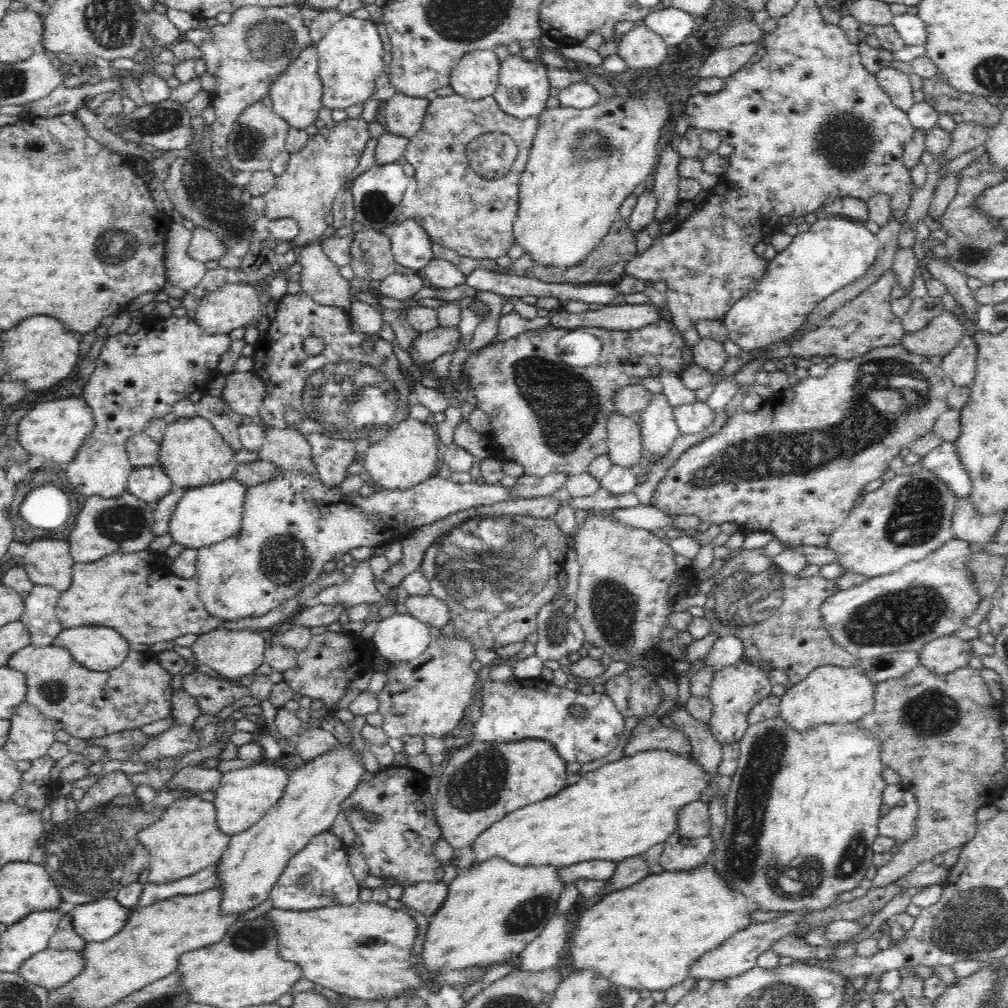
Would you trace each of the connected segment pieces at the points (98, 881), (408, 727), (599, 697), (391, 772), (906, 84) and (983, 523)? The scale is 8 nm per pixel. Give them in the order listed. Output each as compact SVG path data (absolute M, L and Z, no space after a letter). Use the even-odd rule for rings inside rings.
M106 804L55 824L40 846L44 849L43 866L64 902L70 907L114 899L123 886L138 881L140 872L150 868L150 854L138 841L138 832L158 822L164 811L166 808L155 808L146 813L136 806Z
M455 634L440 636L437 641L431 641L428 648L412 660L395 663L394 668L386 671L386 684L377 695L380 699L379 712L382 714L382 730L392 738L402 738L404 735L435 736L456 734L464 721L464 710L472 704L471 697L475 693L475 684L480 680L472 669L474 660L473 644Z
M541 677L515 682L487 680L480 693L481 716L473 724L474 739L482 742L514 742L535 738L547 740L556 747L558 755L569 762L581 765L610 754L624 732L624 720L616 705L604 693L582 694L566 687L558 687ZM572 705L586 709L584 718L574 718L569 711Z
M388 766L370 780L360 783L356 792L342 802L340 812L348 815L348 821L356 833L354 844L362 852L372 876L394 878L400 886L442 880L444 870L432 848L432 844L442 838L442 832L434 815L436 798L427 792L427 780L427 777L407 766ZM418 802L424 803L426 810L418 812ZM365 812L375 812L377 820L368 822Z
M893 67L876 72L878 84L891 98L893 104L903 112L908 113L914 106L913 86L908 74Z
M969 496L959 498L954 509L951 530L954 531L955 538L981 546L992 540L1006 511L1000 510L990 516L983 516L973 507Z

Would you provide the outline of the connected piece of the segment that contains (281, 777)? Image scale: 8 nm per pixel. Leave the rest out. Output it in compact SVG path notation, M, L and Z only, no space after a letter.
M258 763L230 770L223 774L213 801L217 813L217 826L230 836L240 834L256 824L283 798L289 775L273 763Z

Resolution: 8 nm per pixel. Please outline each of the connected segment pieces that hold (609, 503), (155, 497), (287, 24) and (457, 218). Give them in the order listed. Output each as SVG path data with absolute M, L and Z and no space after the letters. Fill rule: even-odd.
M603 487L590 496L570 498L568 503L575 510L596 509L599 511L606 511L613 508L625 509L640 504L633 492L614 495L606 491Z
M158 463L137 467L130 473L127 491L134 496L155 505L173 487L172 479Z
M301 5L242 6L237 8L228 24L214 23L204 28L189 29L182 34L183 40L189 40L202 51L206 72L217 78L216 90L210 93L210 105L214 107L216 121L212 125L211 156L217 160L227 156L229 134L233 131L240 114L257 100L269 96L272 81L303 51L308 45L314 45L309 28L304 25L300 14Z
M456 93L450 96L434 94L429 97L428 105L424 123L420 130L409 138L404 154L407 162L414 166L415 174L409 179L409 185L404 193L396 220L382 232L390 237L398 224L402 224L408 218L415 218L419 220L433 244L441 244L457 252L460 256L468 258L492 260L500 258L500 256L506 255L512 244L515 243L513 224L518 212L519 176L520 173L523 173L528 160L529 148L532 146L537 124L540 122L539 117L520 120L509 116L500 109L500 105L495 101L493 95L480 100L472 100ZM487 132L508 134L517 144L517 159L502 178L487 179L476 174L466 156L467 144Z

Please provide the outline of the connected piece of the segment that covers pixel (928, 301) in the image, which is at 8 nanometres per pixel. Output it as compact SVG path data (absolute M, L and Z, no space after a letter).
M924 295L912 299L910 310L901 317L905 334L923 330L936 316L945 312L942 297Z

